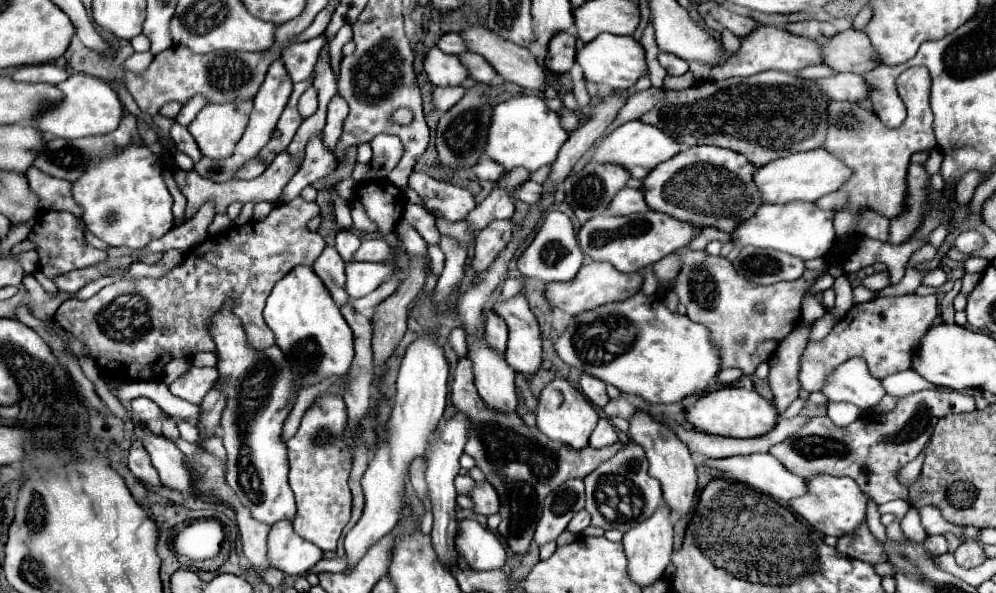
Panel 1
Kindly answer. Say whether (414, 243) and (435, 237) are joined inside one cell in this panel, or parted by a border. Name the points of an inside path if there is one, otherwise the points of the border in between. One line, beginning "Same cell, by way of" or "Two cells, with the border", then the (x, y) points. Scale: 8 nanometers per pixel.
Two cells, with the border (402, 217), (403, 219), (405, 219), (405, 221), (408, 221), (421, 234), (421, 237), (423, 237), (423, 239), (425, 239), (425, 241), (429, 245)

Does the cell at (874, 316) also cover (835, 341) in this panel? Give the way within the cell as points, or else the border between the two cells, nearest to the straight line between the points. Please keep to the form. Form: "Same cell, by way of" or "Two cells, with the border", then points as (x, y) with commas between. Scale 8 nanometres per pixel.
Same cell, by way of (862, 323), (862, 334)

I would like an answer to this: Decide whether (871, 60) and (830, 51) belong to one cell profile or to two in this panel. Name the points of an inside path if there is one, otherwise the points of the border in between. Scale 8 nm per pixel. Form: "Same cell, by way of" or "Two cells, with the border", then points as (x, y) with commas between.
Same cell, by way of (850, 55)

